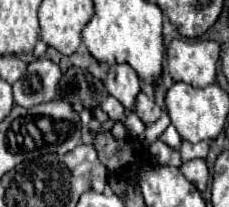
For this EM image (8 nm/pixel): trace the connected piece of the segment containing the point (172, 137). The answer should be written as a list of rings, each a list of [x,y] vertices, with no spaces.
[[[169,124],[167,126],[167,130],[159,136],[165,144],[169,144],[169,146],[173,146],[173,148],[179,148],[179,144],[181,144],[181,136],[179,136],[179,132],[175,130],[175,126],[173,124]]]

